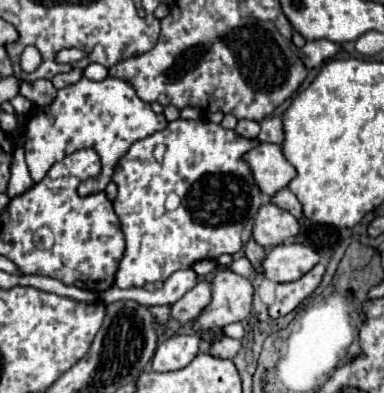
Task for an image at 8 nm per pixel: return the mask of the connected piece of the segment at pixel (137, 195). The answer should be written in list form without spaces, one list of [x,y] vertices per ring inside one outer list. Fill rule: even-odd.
[[[172,121],[166,129],[134,141],[124,153],[124,157],[116,163],[112,183],[118,187],[118,195],[114,199],[114,211],[120,217],[122,231],[126,237],[126,253],[120,261],[118,273],[116,273],[116,285],[120,289],[130,287],[142,287],[144,283],[154,281],[166,281],[172,273],[180,269],[190,269],[196,261],[212,259],[216,261],[220,255],[228,253],[234,255],[242,249],[242,231],[250,217],[254,217],[262,205],[260,191],[252,179],[252,171],[244,163],[242,155],[256,147],[258,139],[244,139],[236,135],[234,131],[228,131],[216,123],[210,121]],[[154,145],[166,145],[166,153],[162,163],[154,161],[152,149]],[[176,191],[182,199],[180,207],[172,213],[162,211],[162,205],[166,197]]]

